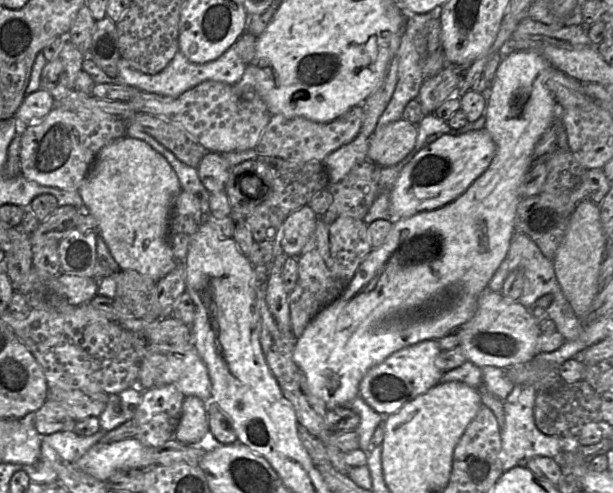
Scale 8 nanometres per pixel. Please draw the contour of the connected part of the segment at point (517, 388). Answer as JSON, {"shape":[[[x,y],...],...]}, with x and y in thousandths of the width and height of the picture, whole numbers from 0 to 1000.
{"shape":[[[840,781],[822,811],[824,854],[816,870],[817,943],[822,955],[842,945],[856,945],[871,927],[904,929],[912,919],[938,917],[946,905],[941,884],[896,884],[886,878],[871,850],[874,791],[868,781]]]}

